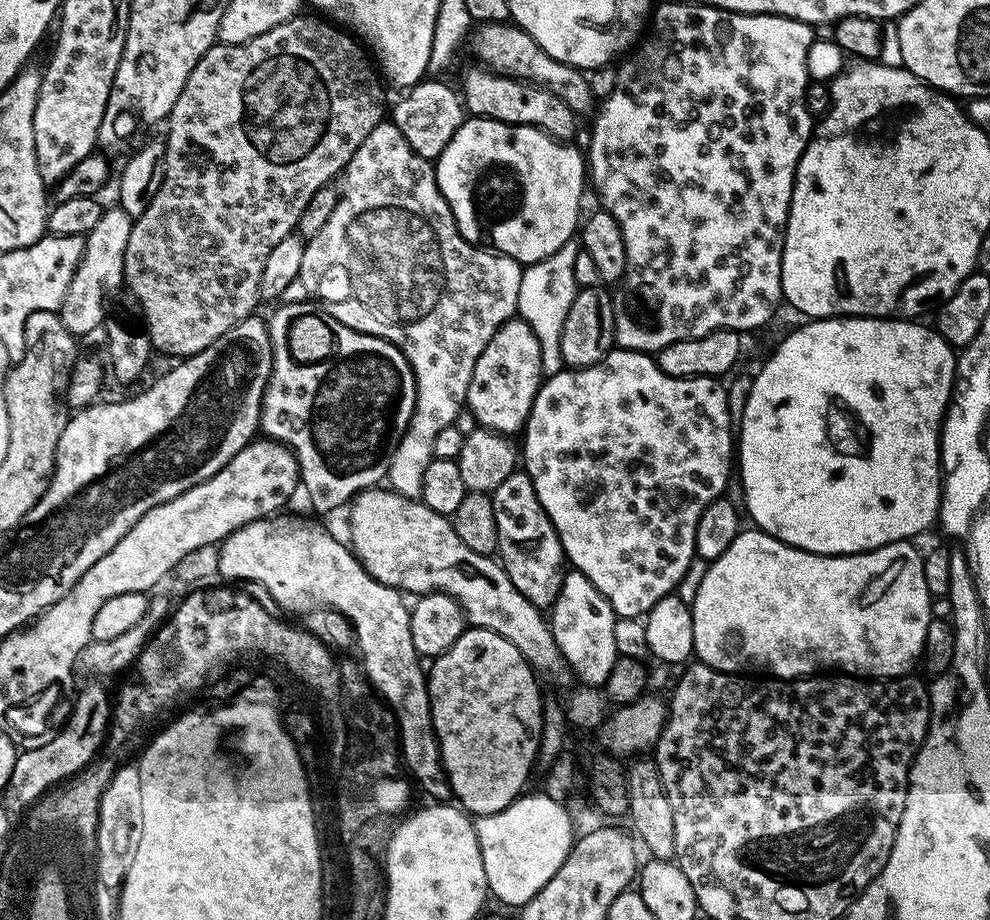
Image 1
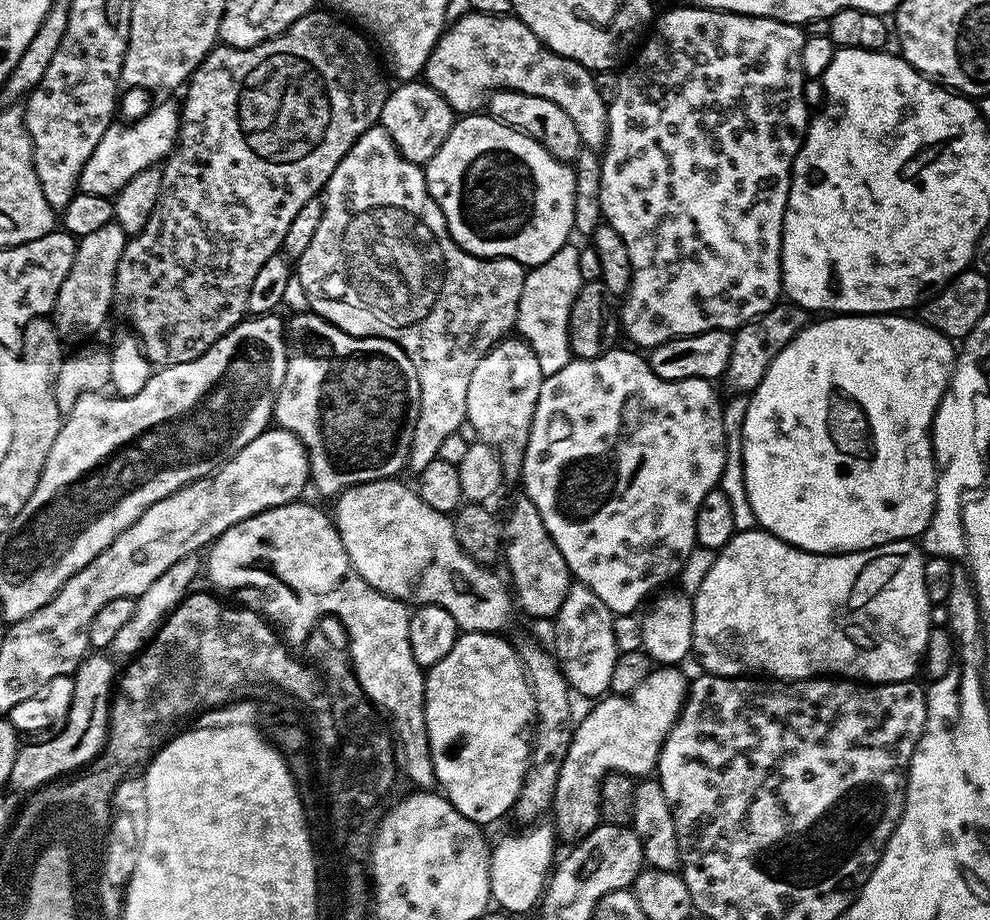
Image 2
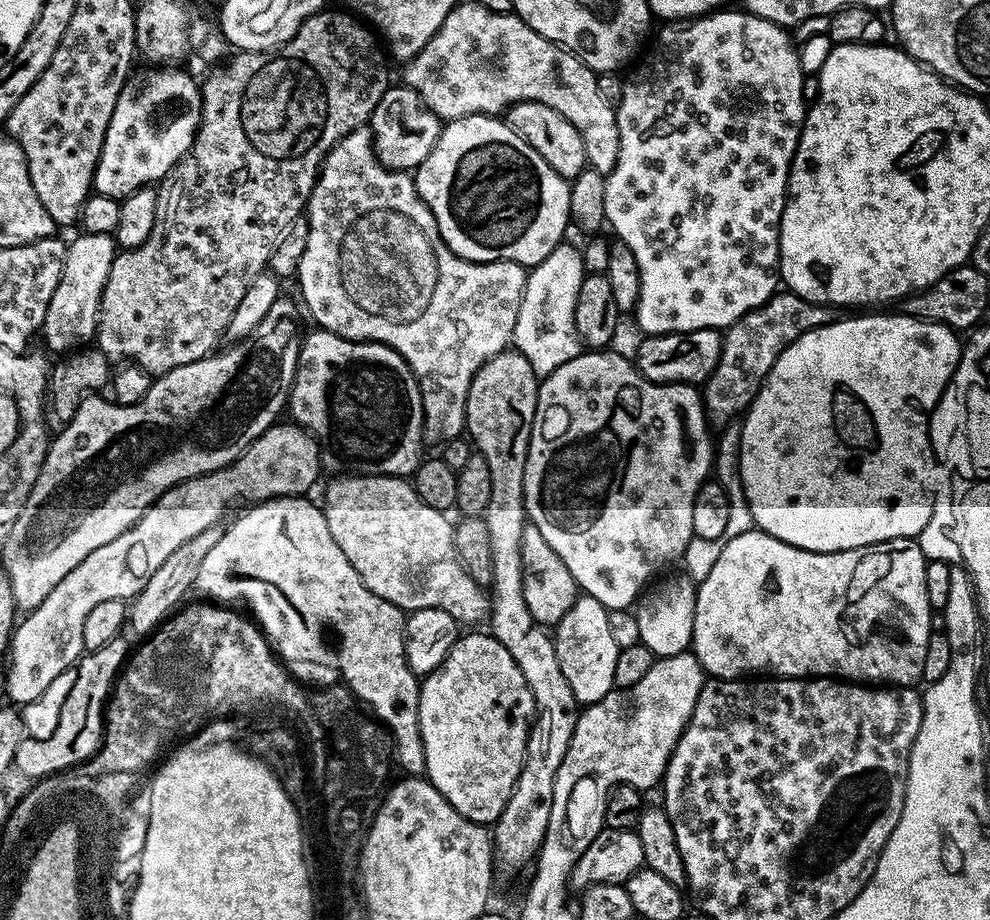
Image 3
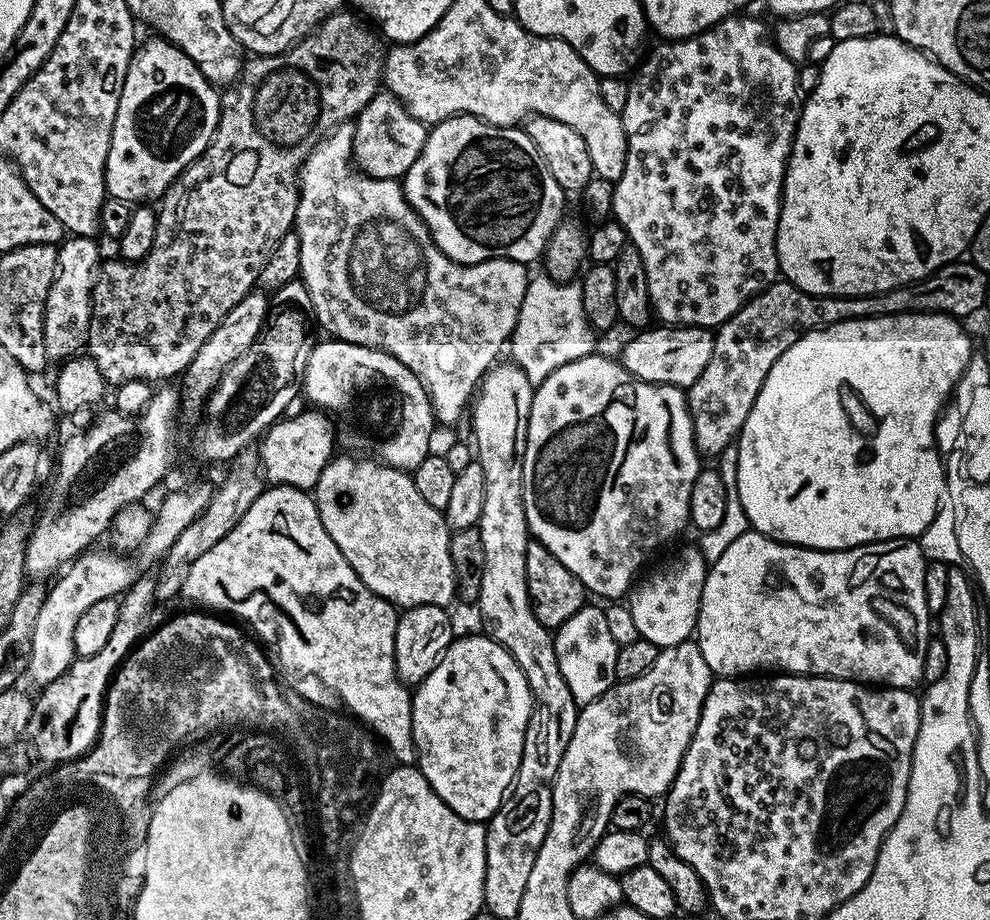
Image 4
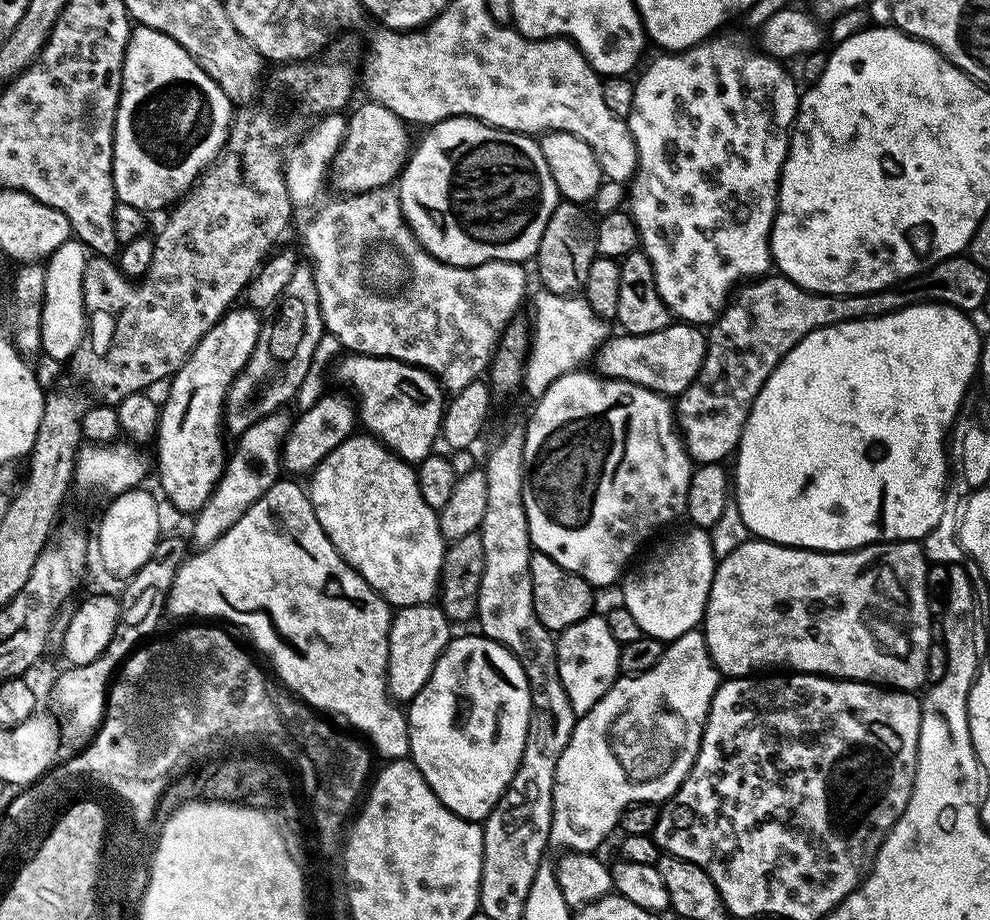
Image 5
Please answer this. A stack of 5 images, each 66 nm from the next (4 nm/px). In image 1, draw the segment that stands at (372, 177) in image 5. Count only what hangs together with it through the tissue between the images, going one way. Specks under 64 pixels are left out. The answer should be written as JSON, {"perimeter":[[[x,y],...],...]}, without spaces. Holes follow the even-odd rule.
{"perimeter":[[[425,78],[414,87],[407,89],[404,96],[396,105],[391,105],[390,119],[402,130],[402,138],[410,142],[412,149],[422,158],[435,161],[436,157],[446,150],[450,138],[458,130],[458,126],[466,119],[466,109],[462,103],[462,96],[448,84],[443,84],[440,78]]]}

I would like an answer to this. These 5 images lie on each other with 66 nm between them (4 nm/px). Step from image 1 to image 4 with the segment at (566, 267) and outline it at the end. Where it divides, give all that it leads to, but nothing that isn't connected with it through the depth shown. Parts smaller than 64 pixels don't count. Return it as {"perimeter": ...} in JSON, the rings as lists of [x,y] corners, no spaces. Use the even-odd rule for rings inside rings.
{"perimeter":[[[547,274],[533,275],[526,286],[518,322],[512,331],[511,363],[516,364],[535,386],[546,382],[558,366],[586,358],[597,351],[597,333],[582,310],[582,290],[579,283],[551,280]]]}

